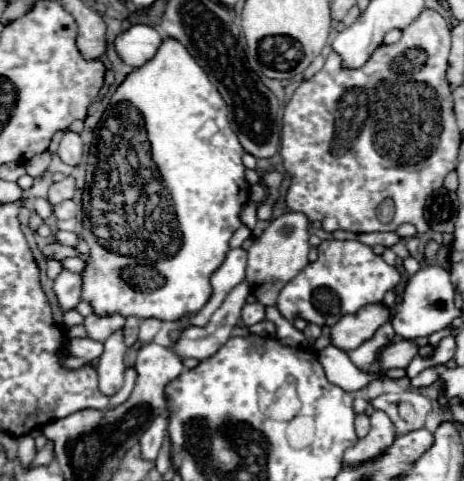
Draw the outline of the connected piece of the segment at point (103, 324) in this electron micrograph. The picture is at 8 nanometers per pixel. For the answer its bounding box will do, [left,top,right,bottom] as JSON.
[85,313,125,341]

